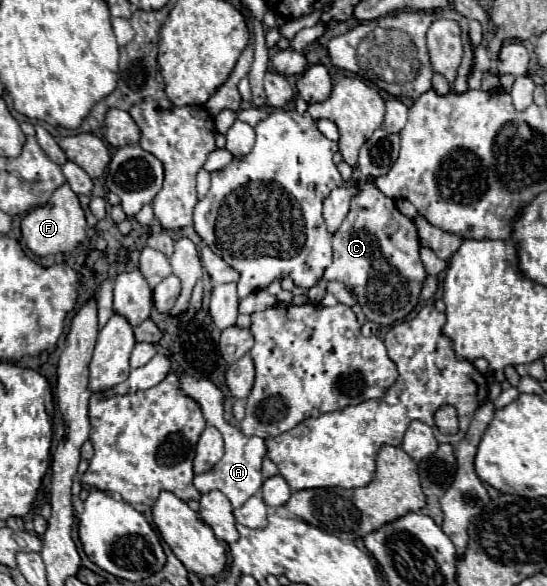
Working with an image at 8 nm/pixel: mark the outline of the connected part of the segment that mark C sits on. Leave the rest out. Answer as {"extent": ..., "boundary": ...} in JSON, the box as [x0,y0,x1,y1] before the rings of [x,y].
{"extent":[325,180,425,326],"boundary":[[[353,180],[353,186],[357,188],[357,194],[351,198],[351,208],[347,218],[343,220],[341,228],[333,234],[333,264],[325,270],[325,280],[337,280],[349,288],[357,300],[357,304],[363,308],[369,322],[375,322],[379,326],[391,326],[397,320],[403,320],[409,316],[409,312],[417,306],[419,294],[425,282],[425,268],[419,258],[419,236],[417,228],[411,218],[403,216],[395,200],[385,196],[373,180]]]}

